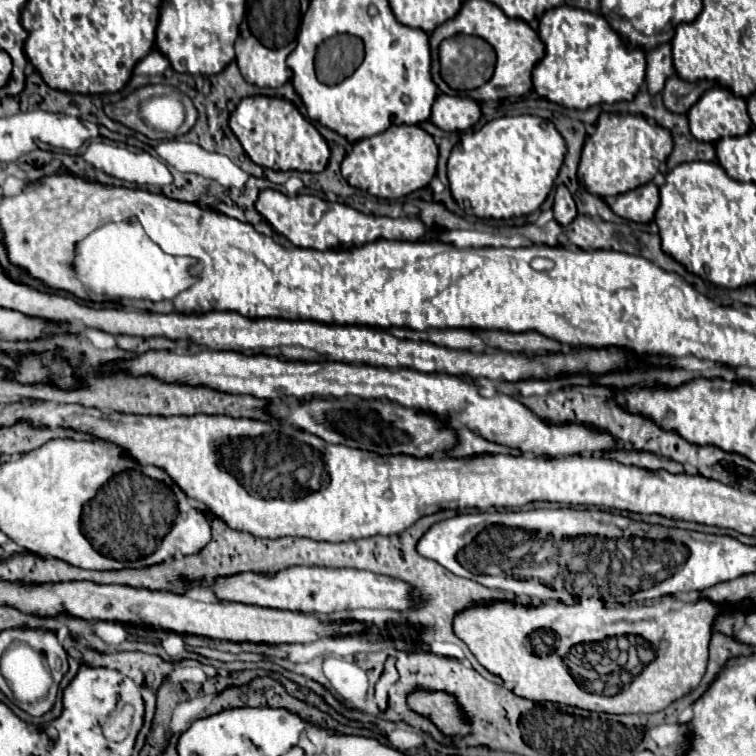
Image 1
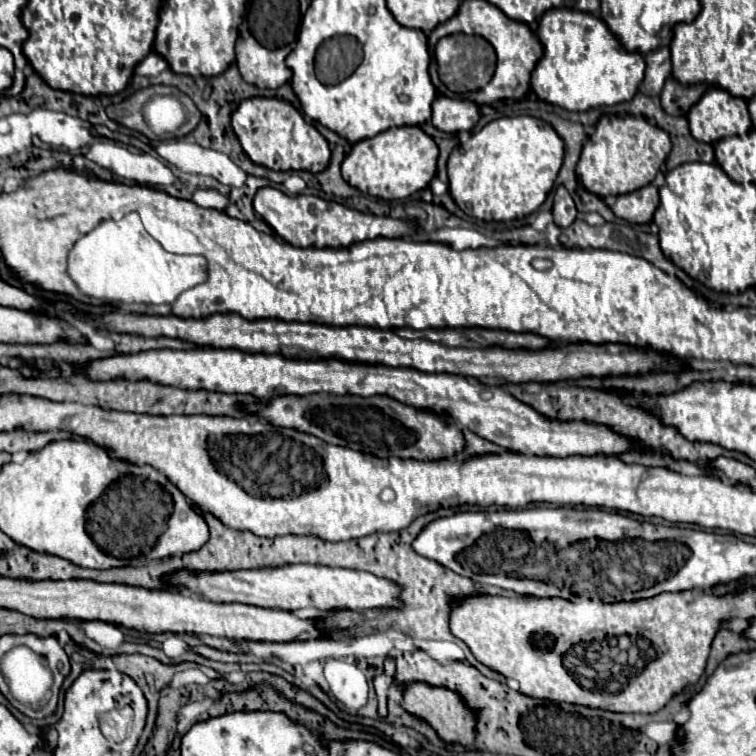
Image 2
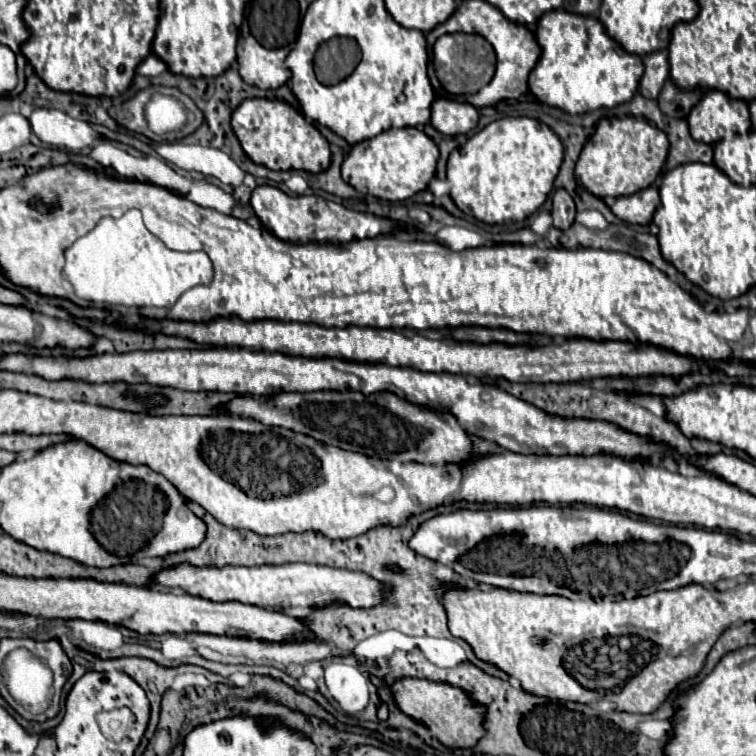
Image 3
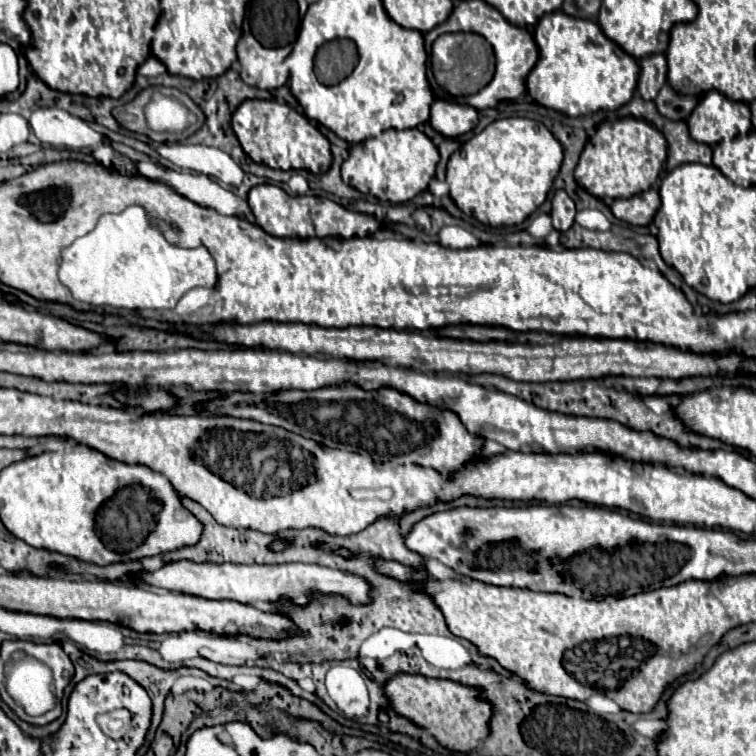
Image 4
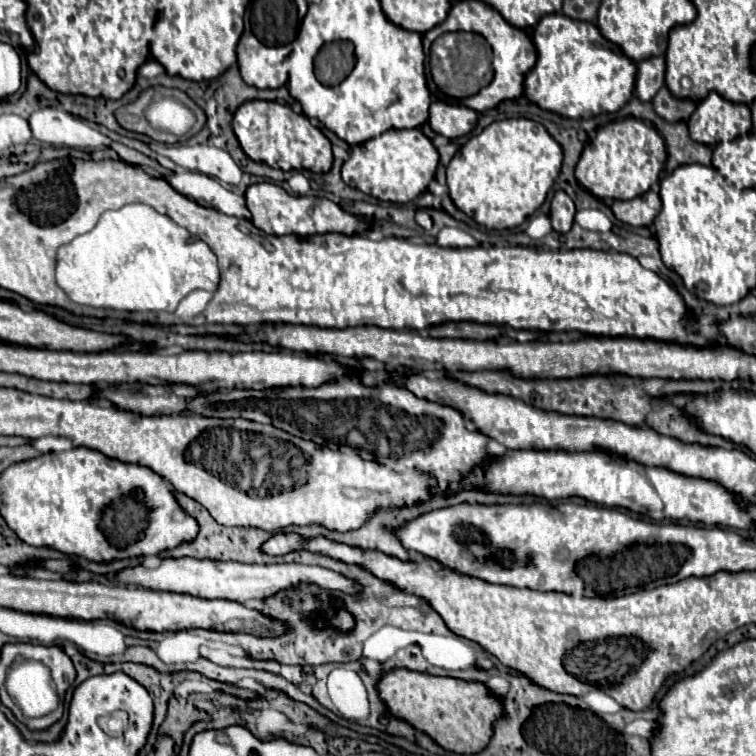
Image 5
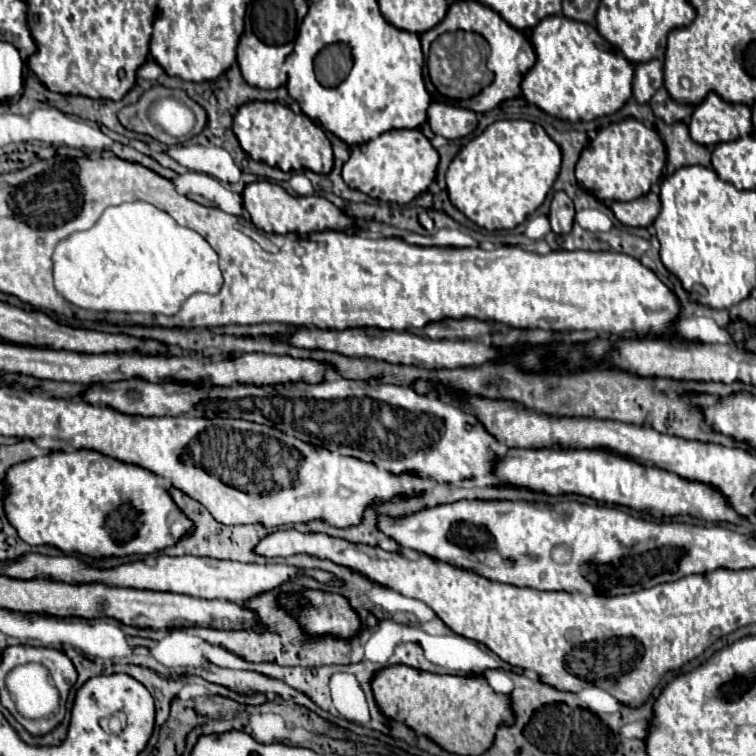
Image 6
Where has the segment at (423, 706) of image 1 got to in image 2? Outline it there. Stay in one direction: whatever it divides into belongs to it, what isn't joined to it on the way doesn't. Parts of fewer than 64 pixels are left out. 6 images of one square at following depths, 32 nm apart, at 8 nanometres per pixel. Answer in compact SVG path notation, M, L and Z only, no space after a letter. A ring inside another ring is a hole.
M422 682L412 684L412 686L408 686L404 690L404 708L410 714L426 720L440 734L440 738L446 740L446 742L462 742L462 744L468 744L476 736L476 732L474 732L474 726L476 726L474 714L464 706L462 698L456 692L452 692L452 690L432 688L432 686L422 684Z

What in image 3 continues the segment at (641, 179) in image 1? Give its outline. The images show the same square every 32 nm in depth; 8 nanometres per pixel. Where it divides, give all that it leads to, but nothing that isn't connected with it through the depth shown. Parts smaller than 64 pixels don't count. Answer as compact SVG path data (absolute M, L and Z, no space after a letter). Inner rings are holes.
M602 118L596 132L584 144L576 164L576 178L580 184L598 198L630 196L654 184L670 150L668 136L654 128L644 118Z

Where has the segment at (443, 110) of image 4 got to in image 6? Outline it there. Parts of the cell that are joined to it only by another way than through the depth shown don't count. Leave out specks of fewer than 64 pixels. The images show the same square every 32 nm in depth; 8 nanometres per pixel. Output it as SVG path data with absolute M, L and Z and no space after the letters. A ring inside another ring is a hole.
M432 102L428 108L428 124L434 134L440 134L448 140L456 140L468 136L476 128L478 118L468 108Z

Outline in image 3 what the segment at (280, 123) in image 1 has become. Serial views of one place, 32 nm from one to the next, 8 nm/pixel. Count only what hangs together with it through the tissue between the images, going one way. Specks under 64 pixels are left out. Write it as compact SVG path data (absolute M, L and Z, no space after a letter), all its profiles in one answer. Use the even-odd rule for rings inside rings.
M268 98L244 100L232 114L232 128L250 160L270 170L292 168L318 174L330 166L328 140L316 130L314 124L306 122L306 118L286 102Z

